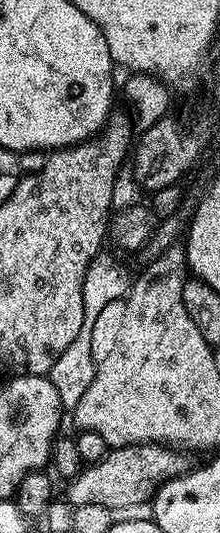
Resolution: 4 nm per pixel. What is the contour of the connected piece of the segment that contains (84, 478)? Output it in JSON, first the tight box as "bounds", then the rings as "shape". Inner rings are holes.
{"bounds":[69,445,187,509],"shape":[[[123,445],[114,447],[99,461],[87,464],[69,482],[71,506],[100,503],[114,509],[149,502],[164,482],[187,472],[187,454],[169,445]]]}

